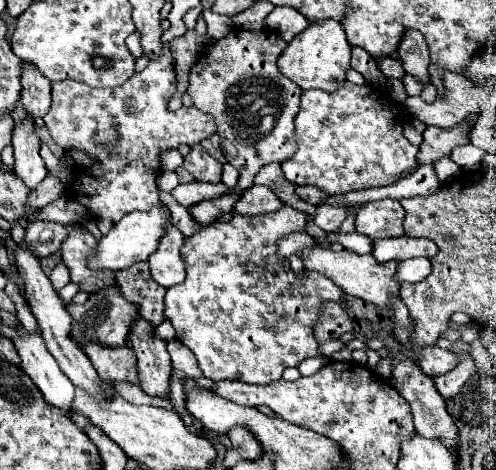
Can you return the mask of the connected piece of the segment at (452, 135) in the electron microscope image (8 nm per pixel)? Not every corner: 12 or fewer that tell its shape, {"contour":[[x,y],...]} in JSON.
{"contour":[[467,120],[447,130],[427,126],[419,166],[435,164],[467,144]]}

